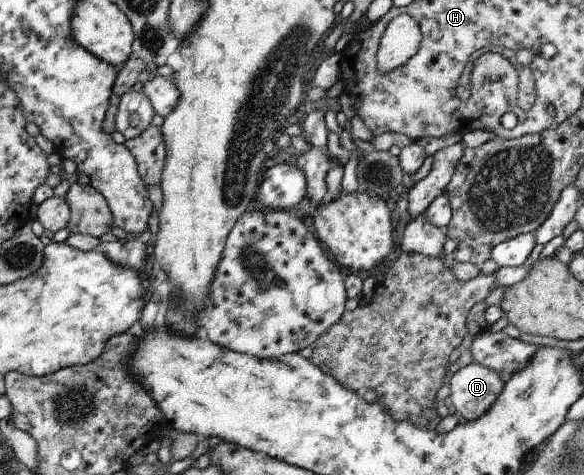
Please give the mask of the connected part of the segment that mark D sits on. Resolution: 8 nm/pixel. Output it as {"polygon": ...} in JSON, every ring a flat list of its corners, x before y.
{"polygon":[[472,363,451,377,451,403,468,422,485,415,503,391,507,379,491,368]]}

